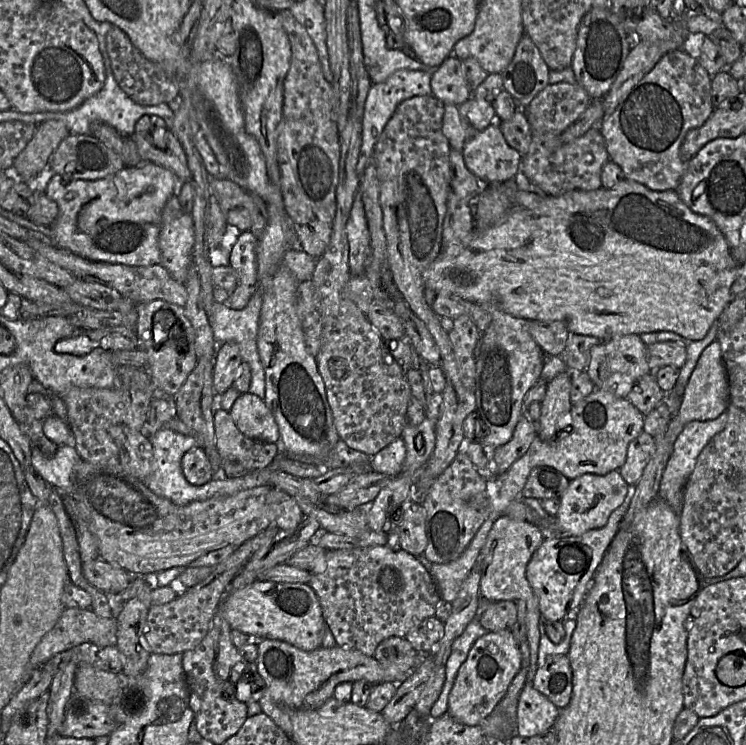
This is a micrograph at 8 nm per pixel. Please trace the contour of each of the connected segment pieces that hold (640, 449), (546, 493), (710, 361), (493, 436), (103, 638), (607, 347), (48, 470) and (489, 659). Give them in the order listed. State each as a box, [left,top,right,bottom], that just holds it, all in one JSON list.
[[619,431,654,486],[522,466,570,500],[666,340,730,443],[474,303,546,449],[30,608,118,669],[586,334,653,398],[32,446,81,494],[448,632,521,725]]

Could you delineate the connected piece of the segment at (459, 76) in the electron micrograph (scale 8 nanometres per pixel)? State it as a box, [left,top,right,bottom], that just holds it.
[431,54,473,105]

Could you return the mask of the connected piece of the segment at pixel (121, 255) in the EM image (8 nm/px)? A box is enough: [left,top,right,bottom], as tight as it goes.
[43,162,179,266]

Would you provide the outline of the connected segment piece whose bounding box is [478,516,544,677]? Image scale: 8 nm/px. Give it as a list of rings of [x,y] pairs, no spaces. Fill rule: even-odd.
[[[501,516],[494,522],[478,557],[478,565],[481,569],[479,588],[481,600],[523,600],[526,603],[526,635],[529,646],[529,673],[526,677],[532,677],[536,668],[538,668],[539,627],[541,621],[543,621],[539,611],[538,599],[526,578],[526,567],[543,540],[544,534],[538,526]]]

